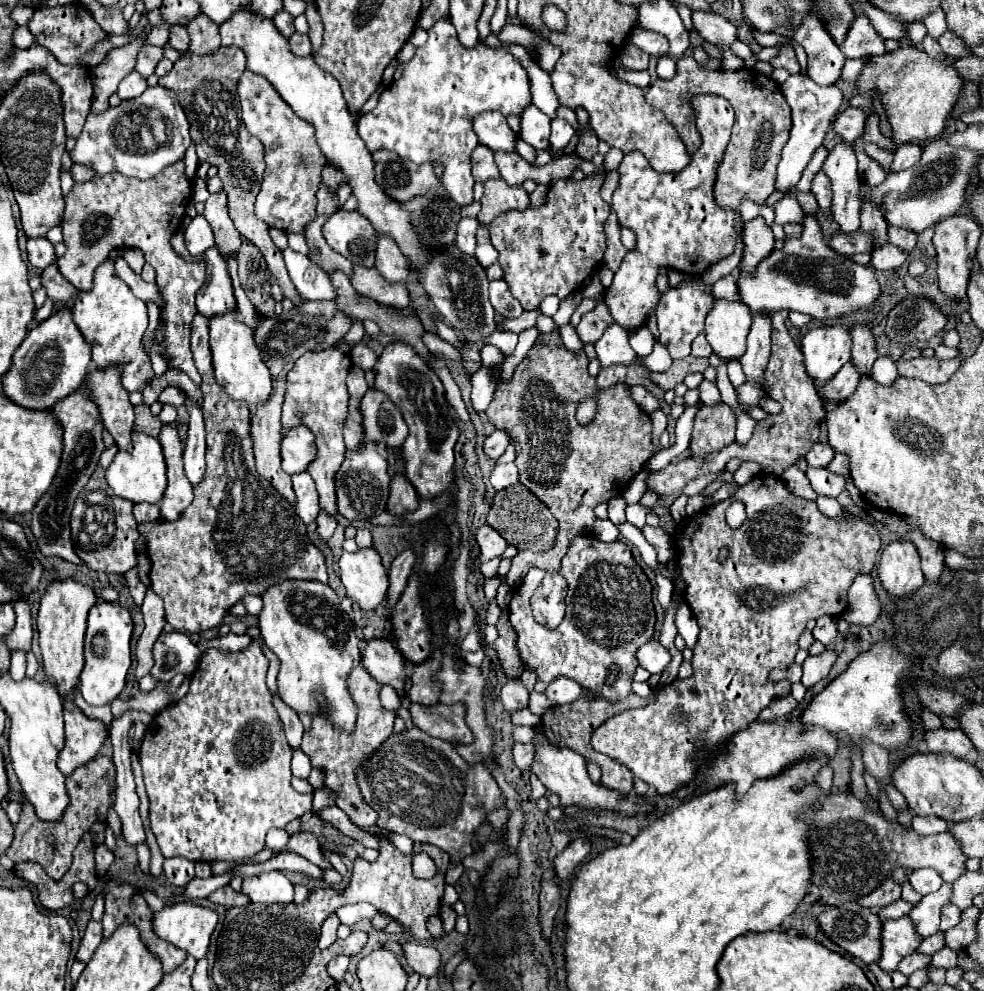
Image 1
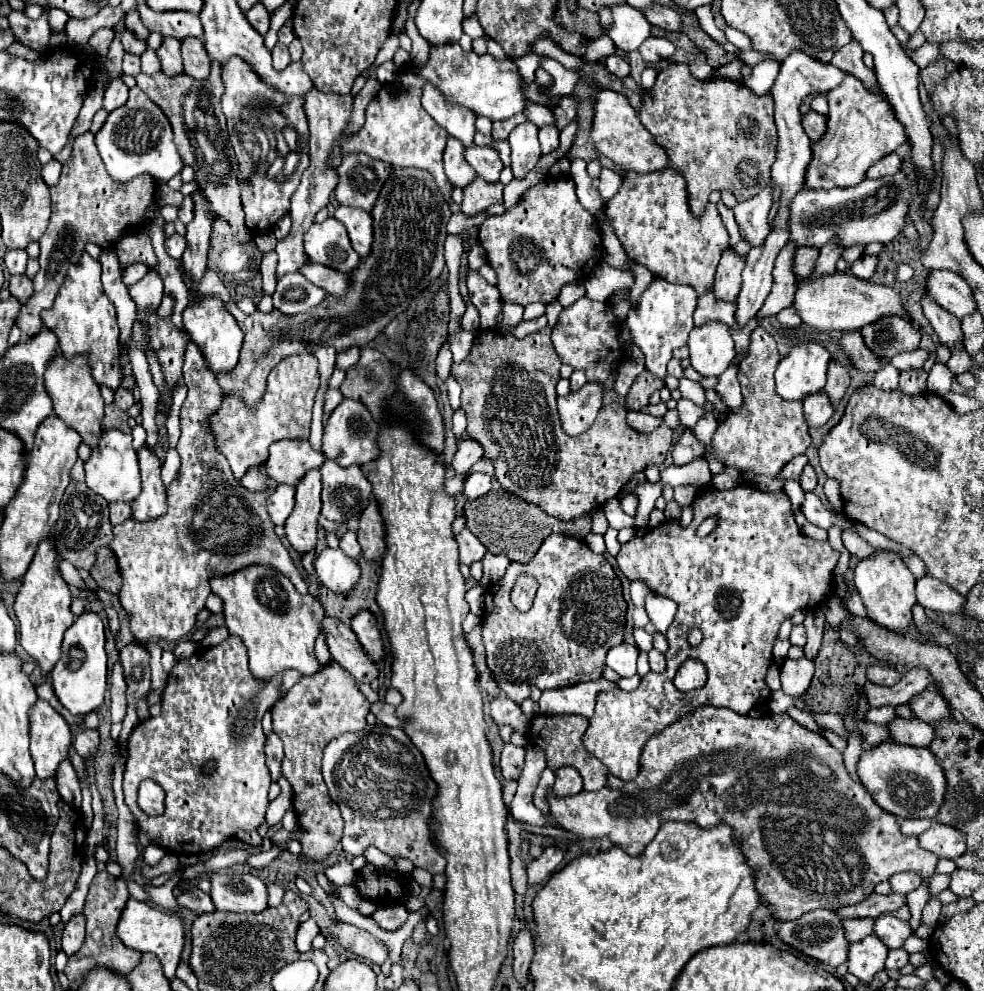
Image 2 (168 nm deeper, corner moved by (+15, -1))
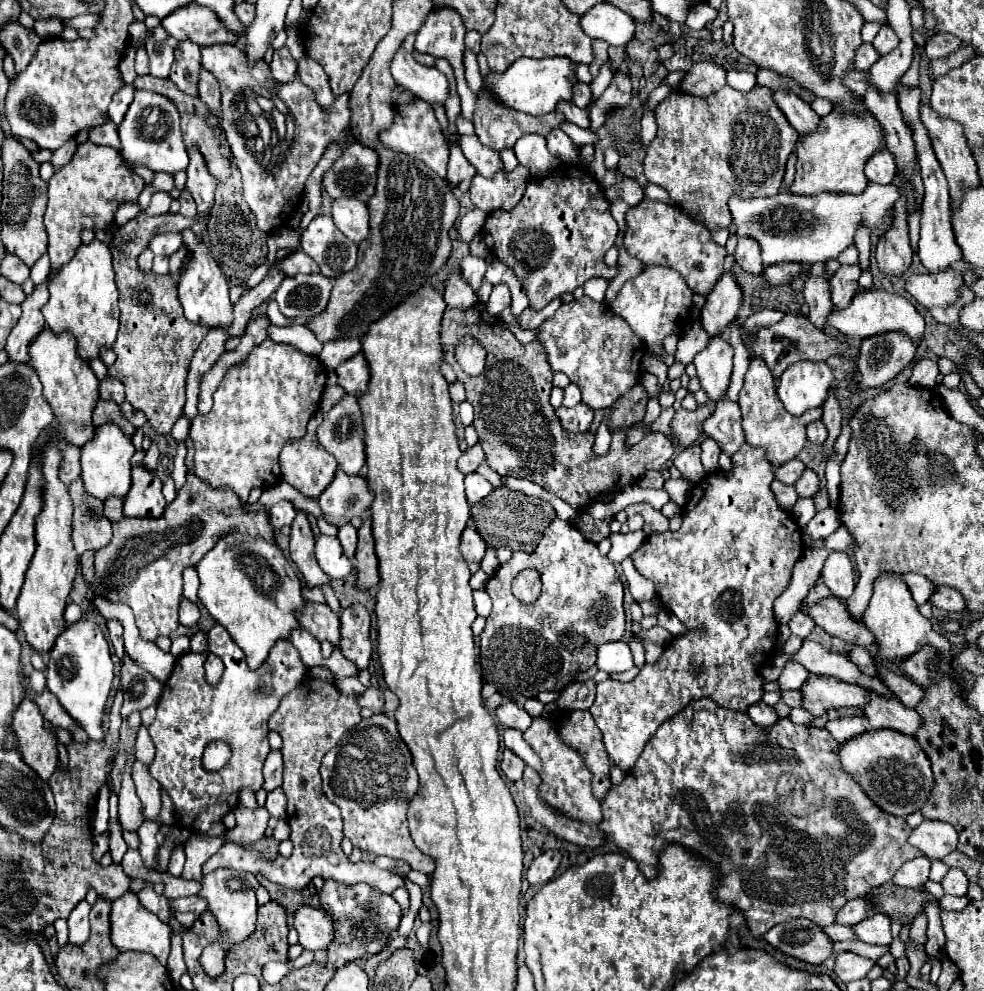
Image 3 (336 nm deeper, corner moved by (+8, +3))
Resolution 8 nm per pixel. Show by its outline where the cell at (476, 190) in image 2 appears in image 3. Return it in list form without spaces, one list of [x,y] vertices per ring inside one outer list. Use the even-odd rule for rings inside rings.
[[[518,166],[514,172],[500,172],[490,180],[476,174],[470,186],[472,204],[488,214],[494,210],[510,210],[520,202],[528,180],[530,174],[524,166]]]

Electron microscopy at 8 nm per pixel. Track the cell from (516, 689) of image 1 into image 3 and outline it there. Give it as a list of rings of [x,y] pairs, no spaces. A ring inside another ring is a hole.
[[[504,700],[496,708],[496,718],[504,728],[516,728],[524,732],[532,724],[532,716],[512,700]]]

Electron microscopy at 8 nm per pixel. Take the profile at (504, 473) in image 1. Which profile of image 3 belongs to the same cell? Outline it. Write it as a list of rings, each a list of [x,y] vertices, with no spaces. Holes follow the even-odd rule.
[[[472,472],[472,474],[466,476],[466,498],[468,498],[468,502],[480,502],[492,490],[494,490],[492,484],[484,476],[480,476],[476,472]]]

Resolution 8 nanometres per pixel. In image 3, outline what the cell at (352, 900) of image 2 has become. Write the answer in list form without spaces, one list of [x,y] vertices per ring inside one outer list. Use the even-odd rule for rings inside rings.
[[[324,880],[320,900],[324,910],[336,916],[336,942],[332,942],[332,946],[328,948],[328,964],[334,964],[336,960],[348,962],[366,954],[380,952],[386,946],[390,934],[398,928],[402,918],[398,902],[388,894],[372,890],[368,884],[348,886],[334,880]]]

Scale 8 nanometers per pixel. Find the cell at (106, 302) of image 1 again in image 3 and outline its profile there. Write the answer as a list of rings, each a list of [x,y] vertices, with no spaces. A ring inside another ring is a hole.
[[[94,240],[92,244],[82,244],[76,256],[58,270],[50,280],[50,300],[44,306],[42,314],[48,328],[54,334],[70,332],[78,338],[80,356],[90,362],[100,356],[102,348],[112,348],[116,342],[116,332],[120,326],[120,308],[118,308],[118,290],[114,284],[114,268],[110,248]]]

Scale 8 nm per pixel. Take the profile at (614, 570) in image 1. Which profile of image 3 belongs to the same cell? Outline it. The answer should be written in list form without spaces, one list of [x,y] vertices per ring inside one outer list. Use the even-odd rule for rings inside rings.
[[[556,518],[544,532],[540,544],[532,554],[516,552],[496,574],[488,580],[486,592],[494,606],[486,620],[486,628],[480,634],[480,666],[486,682],[494,684],[502,696],[518,702],[520,706],[528,698],[536,698],[538,692],[558,692],[568,686],[580,672],[596,664],[596,650],[604,642],[618,642],[624,636],[624,592],[620,576],[614,564],[598,552],[598,546],[586,540],[572,524]],[[516,566],[530,566],[540,572],[542,596],[534,604],[522,604],[510,592]]]

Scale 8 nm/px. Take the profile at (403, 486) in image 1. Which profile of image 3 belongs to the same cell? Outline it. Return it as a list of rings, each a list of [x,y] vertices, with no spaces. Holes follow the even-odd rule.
[[[364,518],[358,530],[358,550],[354,556],[354,564],[358,570],[358,586],[372,588],[380,582],[378,574],[378,558],[374,552],[374,536],[372,536],[372,520]]]

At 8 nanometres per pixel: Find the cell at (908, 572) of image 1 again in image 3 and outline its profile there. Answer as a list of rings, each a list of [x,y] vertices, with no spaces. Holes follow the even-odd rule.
[[[882,572],[876,580],[874,580],[874,592],[870,598],[870,604],[862,616],[862,622],[872,630],[872,634],[876,636],[878,644],[880,644],[880,654],[882,658],[896,662],[900,658],[906,658],[908,654],[914,654],[916,650],[920,650],[920,646],[936,646],[940,652],[948,652],[950,644],[948,640],[934,632],[932,624],[928,618],[924,618],[918,612],[918,604],[912,600],[912,592],[908,588],[908,584],[904,582],[904,576],[898,572]]]

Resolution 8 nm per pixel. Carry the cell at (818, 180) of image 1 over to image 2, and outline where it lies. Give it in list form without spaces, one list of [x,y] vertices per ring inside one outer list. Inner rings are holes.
[[[903,172],[885,176],[879,180],[865,178],[855,188],[831,188],[831,190],[811,190],[805,188],[789,204],[789,242],[797,248],[821,248],[829,238],[841,238],[841,248],[865,246],[871,242],[889,244],[903,228],[907,218],[909,200],[919,188],[911,186]]]

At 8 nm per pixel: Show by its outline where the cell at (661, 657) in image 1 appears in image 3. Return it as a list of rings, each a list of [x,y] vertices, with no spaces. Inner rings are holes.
[[[622,640],[600,646],[596,666],[600,670],[608,672],[608,674],[616,674],[616,672],[630,670],[634,666],[634,658],[632,658],[630,646],[626,642],[622,642]]]

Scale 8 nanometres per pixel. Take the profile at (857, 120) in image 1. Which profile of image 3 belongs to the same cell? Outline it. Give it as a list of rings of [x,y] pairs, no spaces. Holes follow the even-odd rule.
[[[776,90],[774,98],[776,98],[776,104],[780,106],[780,110],[784,112],[784,116],[788,118],[788,122],[796,128],[796,132],[800,136],[810,134],[818,128],[820,116],[812,110],[812,106],[808,102],[804,102],[802,98],[798,98],[792,92],[782,92],[782,90]]]

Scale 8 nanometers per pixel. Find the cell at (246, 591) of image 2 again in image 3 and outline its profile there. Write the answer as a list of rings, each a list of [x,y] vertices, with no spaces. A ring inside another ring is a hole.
[[[228,534],[222,538],[198,564],[196,564],[198,576],[200,576],[200,590],[198,596],[202,604],[208,608],[208,612],[214,616],[216,622],[220,622],[230,636],[236,640],[236,644],[244,650],[246,662],[252,670],[260,668],[262,662],[268,658],[272,646],[278,640],[288,640],[294,628],[300,628],[300,622],[296,618],[296,612],[304,608],[304,598],[300,594],[300,578],[284,558],[282,550],[276,544],[266,542],[264,538],[254,536],[242,536],[242,534]]]

